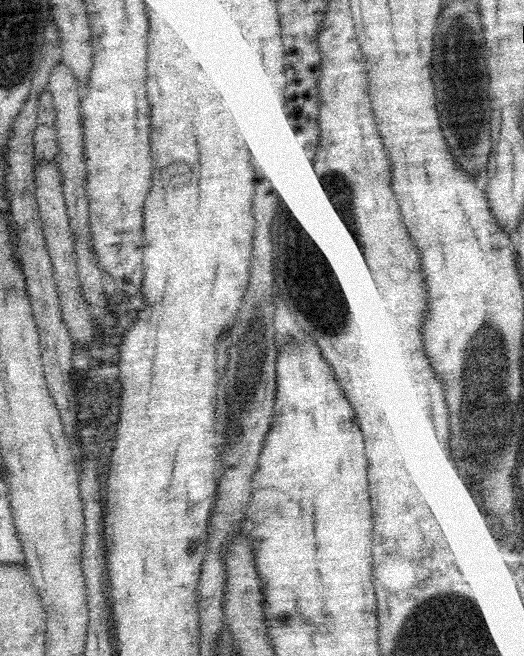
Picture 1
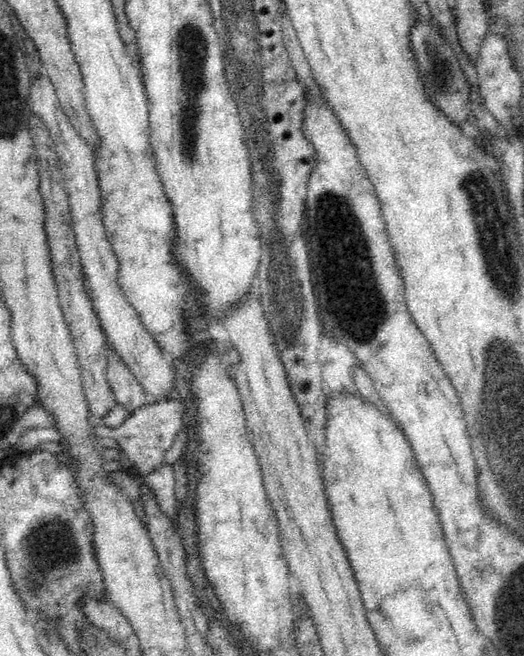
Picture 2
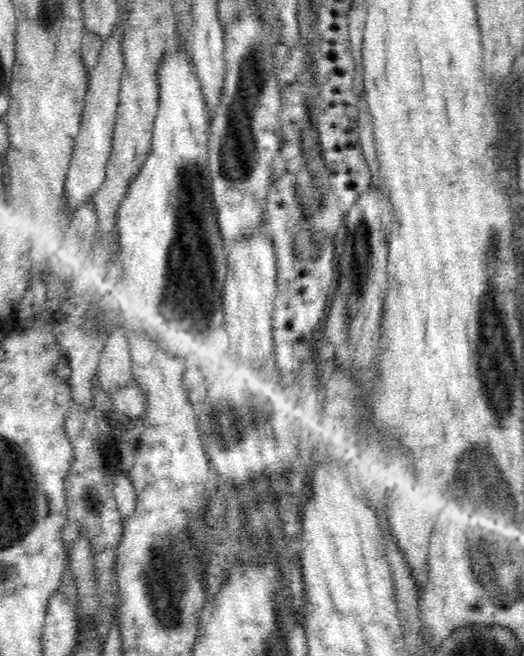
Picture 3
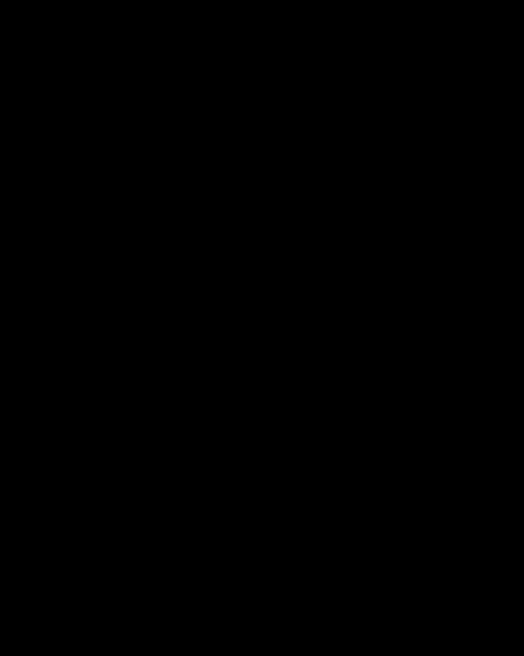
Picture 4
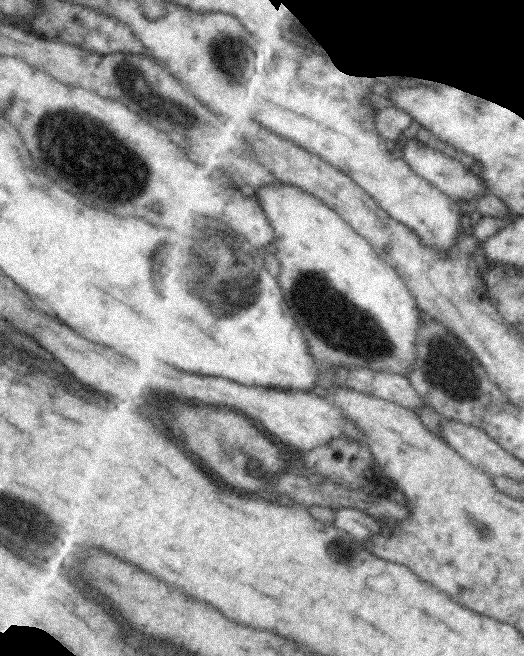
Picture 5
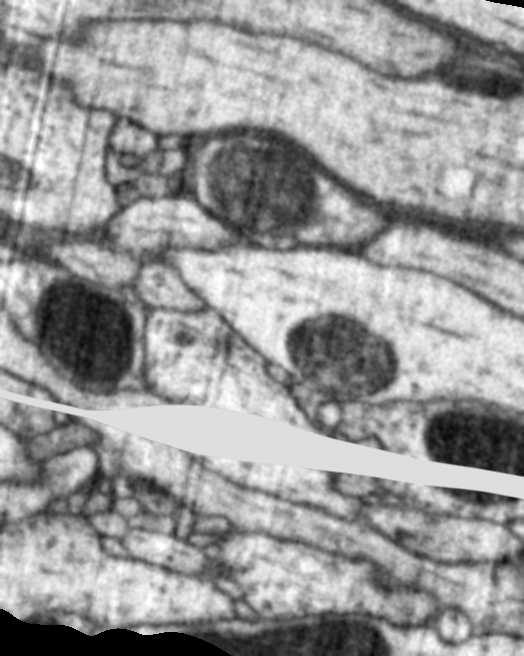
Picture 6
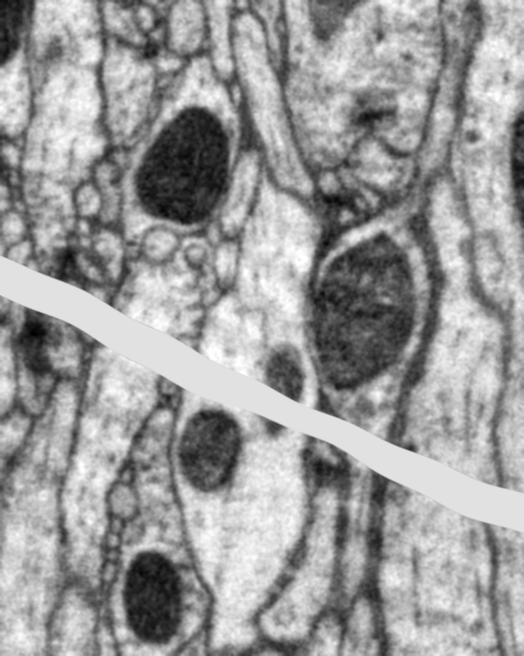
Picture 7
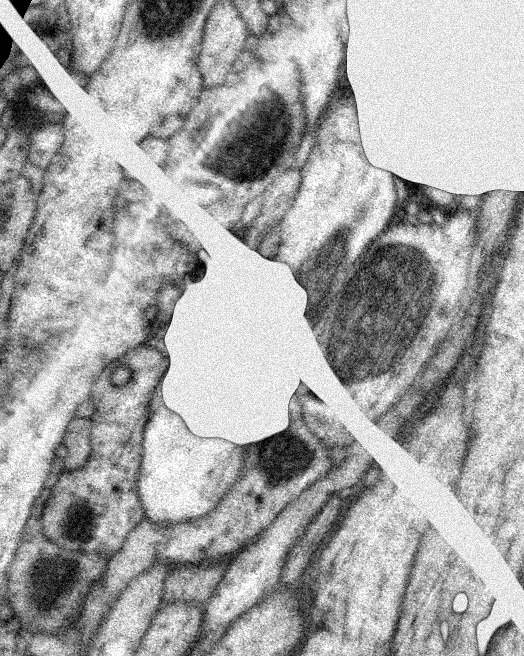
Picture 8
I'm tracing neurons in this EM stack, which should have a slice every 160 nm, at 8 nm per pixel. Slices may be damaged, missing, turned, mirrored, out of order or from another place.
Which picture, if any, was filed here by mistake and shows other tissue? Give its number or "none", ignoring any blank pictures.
none

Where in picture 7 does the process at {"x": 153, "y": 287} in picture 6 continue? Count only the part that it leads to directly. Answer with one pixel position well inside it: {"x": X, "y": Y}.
{"x": 226, "y": 255}

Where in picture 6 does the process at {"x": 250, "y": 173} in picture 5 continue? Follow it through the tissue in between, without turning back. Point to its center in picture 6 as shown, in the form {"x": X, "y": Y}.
{"x": 362, "y": 481}

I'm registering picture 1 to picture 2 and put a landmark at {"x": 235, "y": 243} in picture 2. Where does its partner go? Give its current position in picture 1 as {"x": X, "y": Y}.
{"x": 215, "y": 232}

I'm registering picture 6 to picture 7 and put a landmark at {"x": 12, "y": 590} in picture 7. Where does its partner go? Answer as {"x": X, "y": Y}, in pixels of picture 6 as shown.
{"x": 438, "y": 601}

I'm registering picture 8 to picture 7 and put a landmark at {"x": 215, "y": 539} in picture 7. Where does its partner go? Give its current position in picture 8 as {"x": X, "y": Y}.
{"x": 155, "y": 484}

